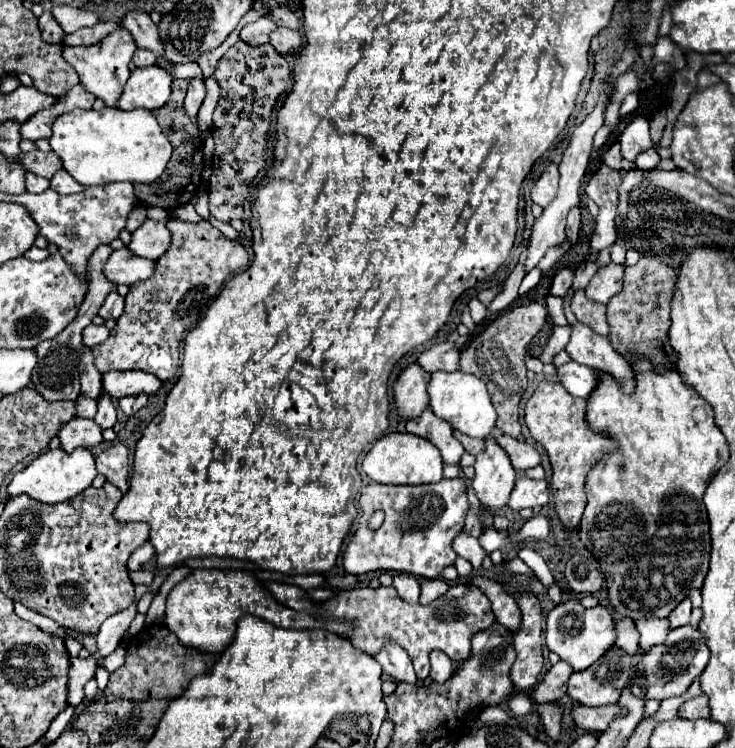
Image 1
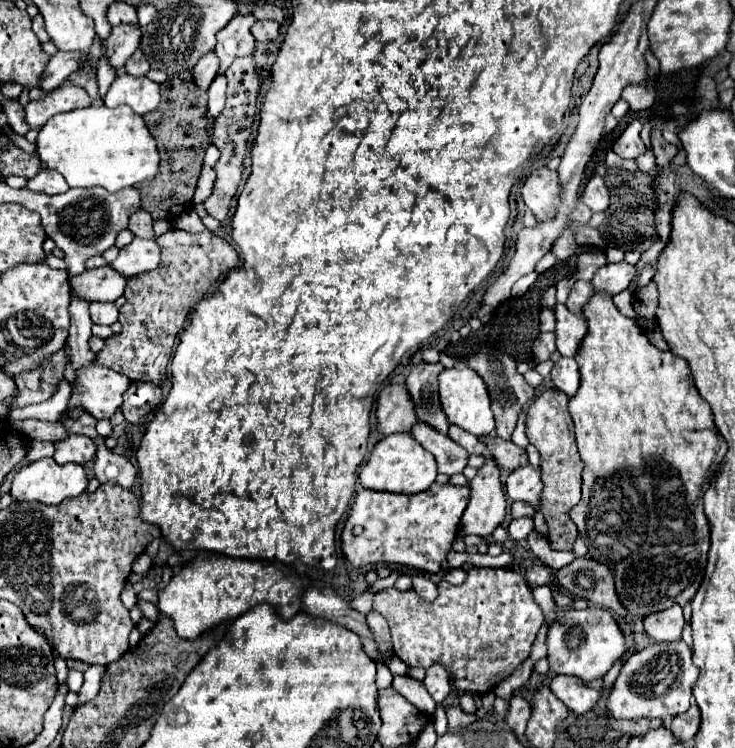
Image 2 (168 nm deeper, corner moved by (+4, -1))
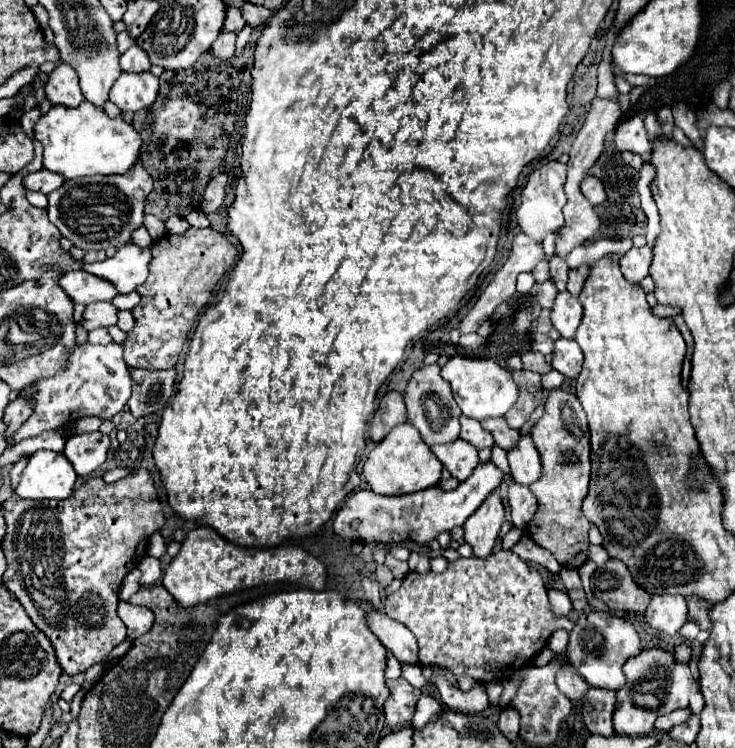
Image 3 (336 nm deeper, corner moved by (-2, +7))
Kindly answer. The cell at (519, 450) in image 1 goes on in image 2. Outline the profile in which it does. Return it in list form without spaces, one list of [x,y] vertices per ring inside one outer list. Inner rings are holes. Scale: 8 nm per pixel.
[[[484,435],[484,437],[480,437],[480,441],[486,443],[494,461],[506,471],[514,471],[514,469],[524,467],[528,463],[526,451],[516,447],[512,441],[504,441],[498,435]]]

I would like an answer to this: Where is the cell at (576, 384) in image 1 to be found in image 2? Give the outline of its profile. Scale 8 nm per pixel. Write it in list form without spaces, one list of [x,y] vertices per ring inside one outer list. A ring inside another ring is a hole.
[[[560,357],[554,363],[550,379],[558,391],[564,391],[568,397],[574,397],[578,391],[578,383],[580,383],[580,373],[578,373],[576,361],[570,357]]]

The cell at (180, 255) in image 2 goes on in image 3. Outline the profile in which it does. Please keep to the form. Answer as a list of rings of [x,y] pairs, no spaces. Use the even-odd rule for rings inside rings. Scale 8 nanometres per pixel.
[[[212,227],[208,229],[188,229],[184,235],[170,235],[166,233],[162,239],[154,241],[150,247],[152,261],[150,261],[150,275],[138,293],[142,295],[142,303],[132,309],[136,317],[134,329],[128,333],[124,341],[124,361],[128,367],[142,367],[142,369],[170,369],[178,363],[178,357],[186,345],[188,333],[192,331],[196,317],[200,311],[210,303],[210,295],[220,281],[220,277],[234,265],[236,261],[236,247]]]

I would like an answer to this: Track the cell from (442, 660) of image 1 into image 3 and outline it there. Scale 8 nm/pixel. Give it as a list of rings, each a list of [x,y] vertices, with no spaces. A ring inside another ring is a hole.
[[[438,679],[436,687],[438,687],[438,691],[440,691],[442,703],[444,703],[448,709],[452,709],[452,711],[472,715],[472,713],[480,713],[480,711],[484,711],[486,707],[490,707],[488,696],[482,685],[478,685],[477,689],[462,692],[456,685],[448,683],[446,679]]]

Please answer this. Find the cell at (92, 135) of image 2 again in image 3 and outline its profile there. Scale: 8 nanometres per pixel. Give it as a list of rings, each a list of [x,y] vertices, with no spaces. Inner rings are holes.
[[[82,101],[78,107],[50,107],[34,125],[34,139],[44,147],[42,165],[64,177],[64,181],[84,175],[118,175],[126,173],[140,157],[142,139],[126,117],[110,119],[92,103]]]

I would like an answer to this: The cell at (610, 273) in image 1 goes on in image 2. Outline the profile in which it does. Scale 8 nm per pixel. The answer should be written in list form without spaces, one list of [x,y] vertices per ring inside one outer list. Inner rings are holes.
[[[626,261],[622,263],[614,263],[614,265],[604,265],[596,271],[594,279],[592,279],[592,287],[594,291],[604,291],[608,297],[614,297],[616,293],[624,291],[632,277],[634,277],[634,265],[628,265]]]

